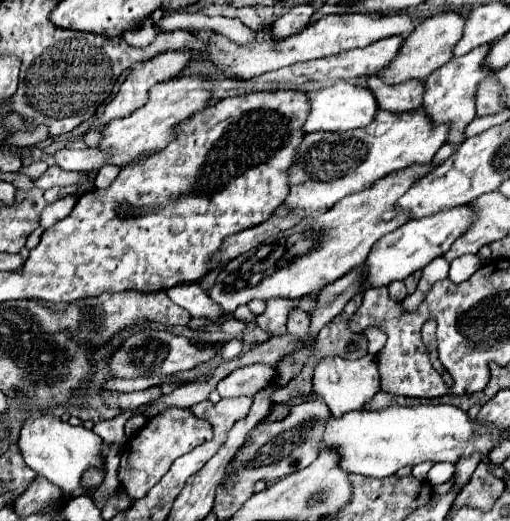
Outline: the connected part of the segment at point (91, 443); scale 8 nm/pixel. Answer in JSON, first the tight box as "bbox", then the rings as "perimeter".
{"bbox":[18,413,104,497],"perimeter":[[[30,413],[30,417],[32,419],[24,423],[18,437],[18,447],[24,457],[24,463],[40,477],[46,477],[50,483],[58,485],[68,497],[92,495],[94,489],[82,485],[82,477],[88,469],[104,467],[102,439],[86,427],[72,427],[70,423],[60,421],[52,413]]]}

